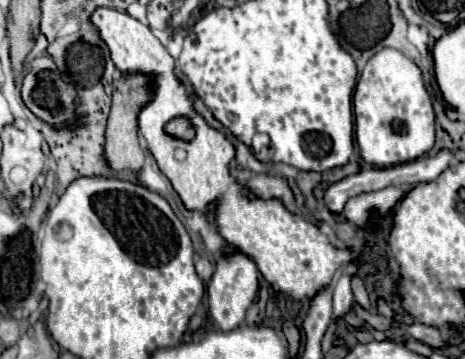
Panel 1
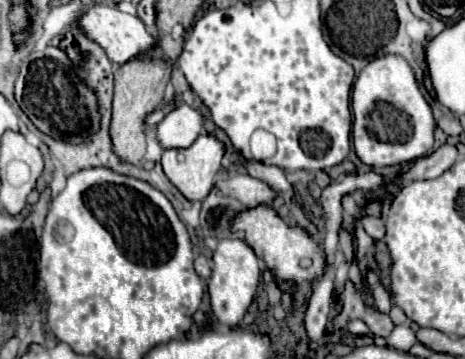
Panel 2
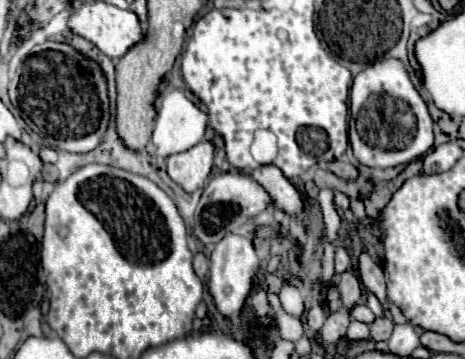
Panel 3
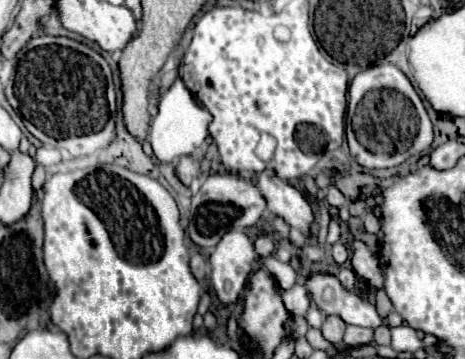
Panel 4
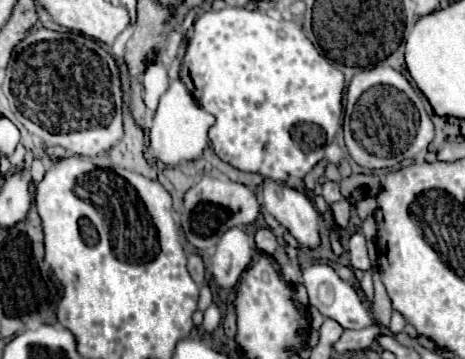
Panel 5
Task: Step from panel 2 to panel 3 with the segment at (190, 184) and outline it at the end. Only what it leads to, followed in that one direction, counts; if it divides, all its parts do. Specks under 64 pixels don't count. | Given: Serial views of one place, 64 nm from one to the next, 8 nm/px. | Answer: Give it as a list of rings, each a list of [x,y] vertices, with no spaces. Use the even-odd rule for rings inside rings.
[[[206,140],[196,144],[188,152],[172,154],[166,158],[168,176],[188,194],[202,190],[206,186],[212,166],[214,166],[214,144]]]

